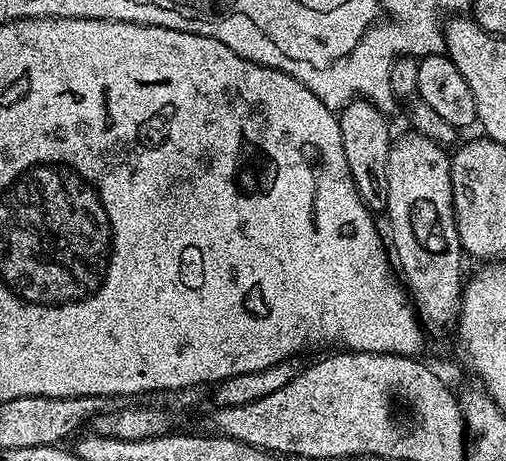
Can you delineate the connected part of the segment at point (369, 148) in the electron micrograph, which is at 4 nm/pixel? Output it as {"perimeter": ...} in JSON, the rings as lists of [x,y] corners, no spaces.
{"perimeter":[[[356,98],[348,102],[338,113],[341,126],[341,142],[347,145],[345,158],[359,197],[366,202],[372,213],[379,214],[386,209],[386,196],[389,194],[388,167],[389,152],[393,133],[387,125],[388,117],[378,106],[369,100]]]}

